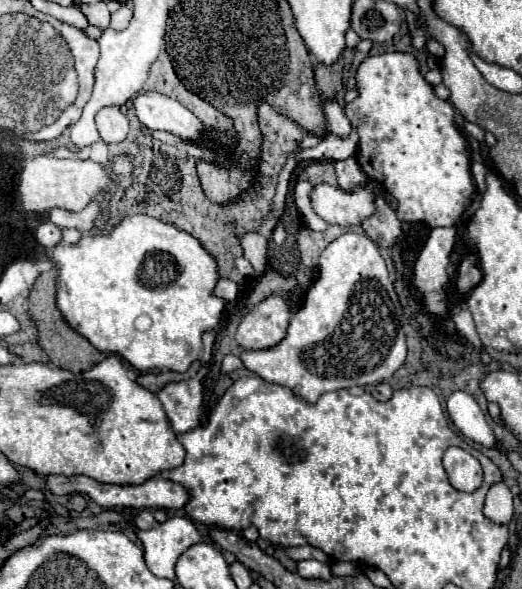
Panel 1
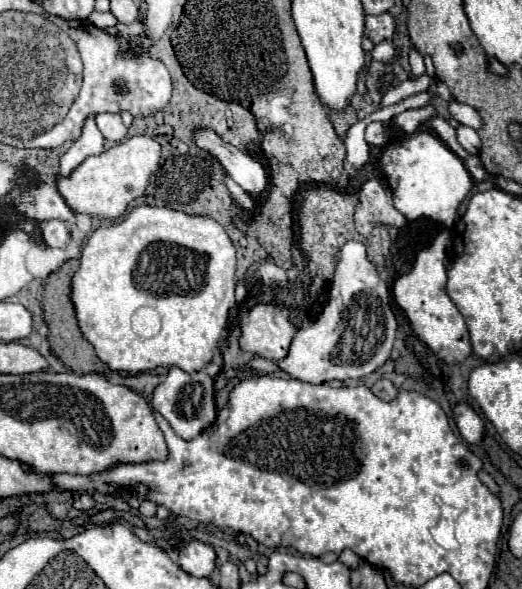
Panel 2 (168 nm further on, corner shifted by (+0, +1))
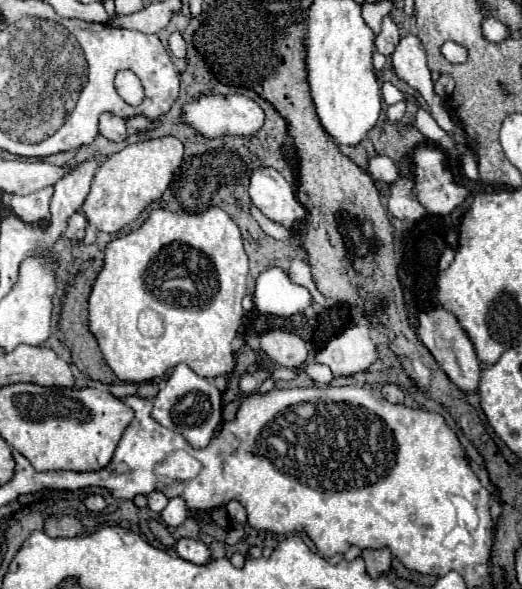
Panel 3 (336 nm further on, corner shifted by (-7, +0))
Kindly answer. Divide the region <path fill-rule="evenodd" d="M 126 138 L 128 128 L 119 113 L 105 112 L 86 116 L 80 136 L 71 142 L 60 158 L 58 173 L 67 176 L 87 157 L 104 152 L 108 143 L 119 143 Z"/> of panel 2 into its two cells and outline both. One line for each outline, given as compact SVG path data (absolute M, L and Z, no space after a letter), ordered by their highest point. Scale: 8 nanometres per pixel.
M105 112L95 115L95 123L103 138L109 144L119 143L128 138L128 128L119 113Z
M95 115L86 116L80 136L71 142L68 150L60 158L58 173L67 176L87 157L101 154L107 146L106 138L103 138L96 126Z

